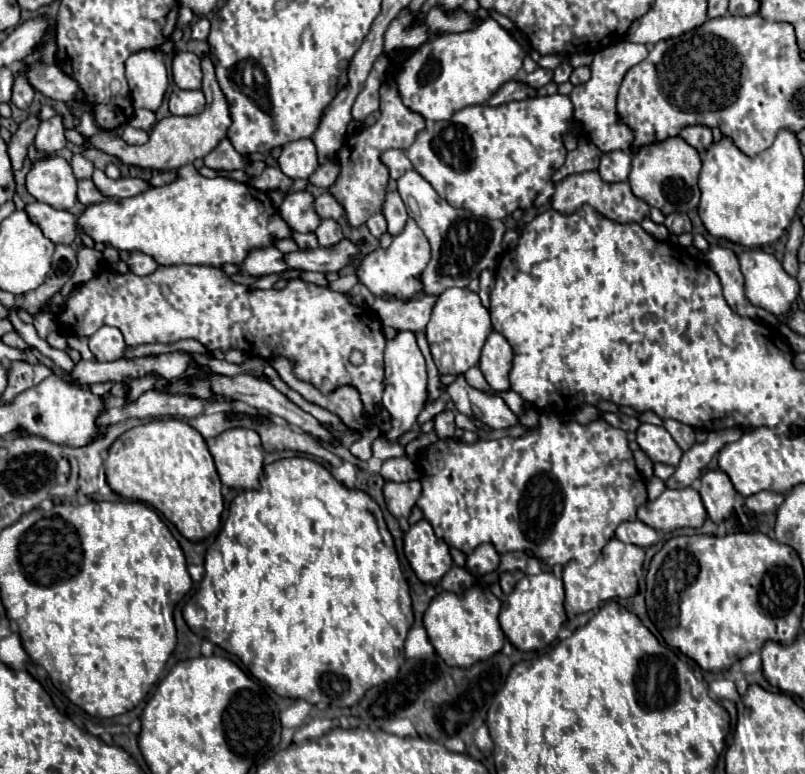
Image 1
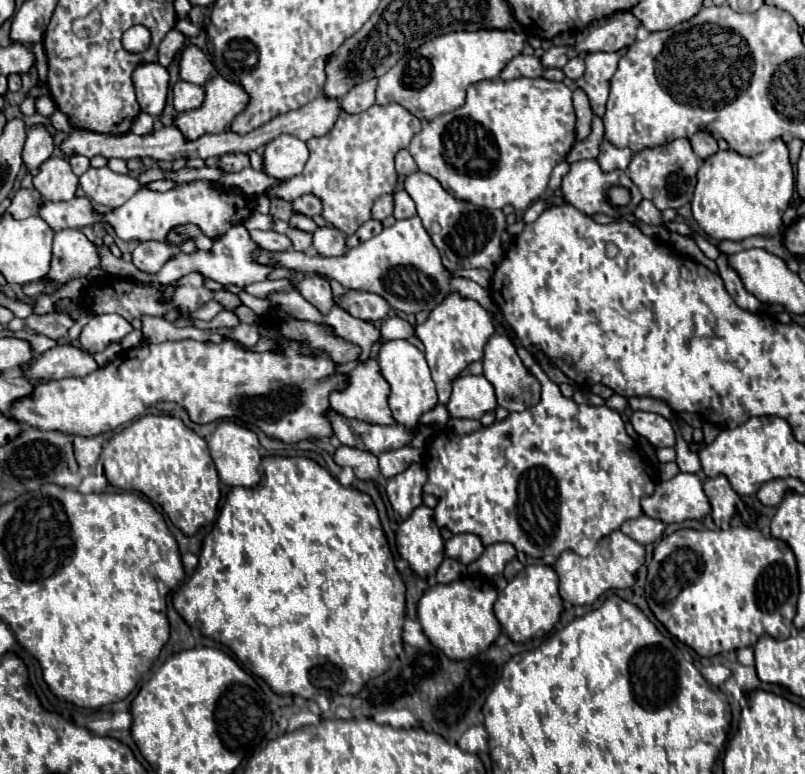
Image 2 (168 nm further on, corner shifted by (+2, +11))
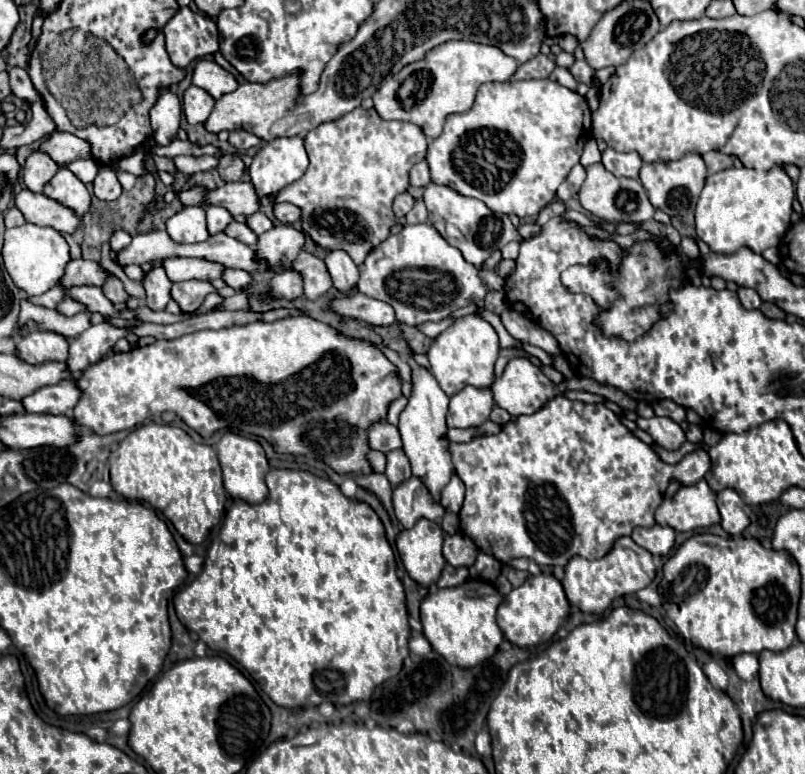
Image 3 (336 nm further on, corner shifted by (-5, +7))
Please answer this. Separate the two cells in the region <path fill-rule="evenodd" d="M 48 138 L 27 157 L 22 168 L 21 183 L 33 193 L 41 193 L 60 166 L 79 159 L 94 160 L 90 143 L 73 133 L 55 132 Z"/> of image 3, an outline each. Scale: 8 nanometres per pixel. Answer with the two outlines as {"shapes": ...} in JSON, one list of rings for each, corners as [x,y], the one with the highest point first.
{"shapes":[[[[55,132],[42,143],[40,149],[50,155],[60,166],[67,166],[79,159],[94,160],[90,143],[69,132]]],[[[35,149],[26,159],[25,166],[22,168],[21,183],[23,187],[41,193],[45,184],[53,178],[60,165],[51,159],[48,153],[42,149]]]]}

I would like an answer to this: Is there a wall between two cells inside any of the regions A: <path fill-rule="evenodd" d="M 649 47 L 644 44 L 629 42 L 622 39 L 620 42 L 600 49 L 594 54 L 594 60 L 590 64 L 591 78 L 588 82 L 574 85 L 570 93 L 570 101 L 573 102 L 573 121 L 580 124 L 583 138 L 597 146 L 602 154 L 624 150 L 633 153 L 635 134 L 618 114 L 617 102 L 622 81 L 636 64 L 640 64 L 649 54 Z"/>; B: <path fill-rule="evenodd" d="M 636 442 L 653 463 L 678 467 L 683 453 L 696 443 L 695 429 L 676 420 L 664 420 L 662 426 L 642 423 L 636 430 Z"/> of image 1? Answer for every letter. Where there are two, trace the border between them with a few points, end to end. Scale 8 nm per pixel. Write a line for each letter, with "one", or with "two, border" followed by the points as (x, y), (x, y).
A: one
B: two, border (663, 425), (672, 439), (683, 452)

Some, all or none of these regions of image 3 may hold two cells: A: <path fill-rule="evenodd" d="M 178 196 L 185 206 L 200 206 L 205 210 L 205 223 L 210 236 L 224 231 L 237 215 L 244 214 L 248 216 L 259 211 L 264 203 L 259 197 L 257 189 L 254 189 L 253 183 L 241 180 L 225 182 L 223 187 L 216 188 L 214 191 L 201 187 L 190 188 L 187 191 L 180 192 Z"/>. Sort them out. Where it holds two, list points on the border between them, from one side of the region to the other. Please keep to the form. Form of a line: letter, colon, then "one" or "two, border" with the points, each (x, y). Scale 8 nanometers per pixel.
A: two, border (199, 205), (201, 203), (209, 203), (222, 206), (233, 218)

